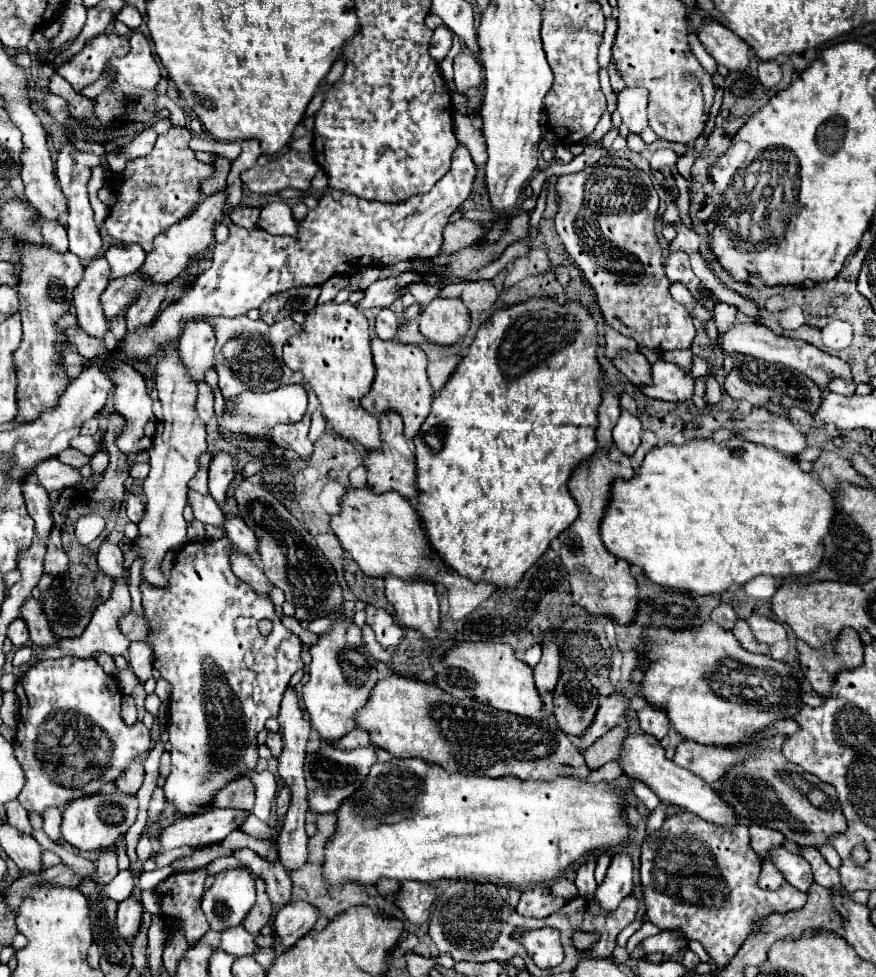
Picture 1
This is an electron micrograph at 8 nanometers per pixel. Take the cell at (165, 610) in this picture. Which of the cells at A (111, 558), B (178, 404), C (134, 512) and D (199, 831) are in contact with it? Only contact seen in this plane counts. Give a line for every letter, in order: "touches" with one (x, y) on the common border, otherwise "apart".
A: apart
B: touches (155, 586)
C: apart
D: touches (194, 814)

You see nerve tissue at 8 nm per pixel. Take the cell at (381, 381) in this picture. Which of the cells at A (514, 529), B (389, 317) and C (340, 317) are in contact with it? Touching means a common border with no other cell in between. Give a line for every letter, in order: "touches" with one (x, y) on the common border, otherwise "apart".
A: touches (424, 419)
B: touches (383, 338)
C: touches (371, 381)

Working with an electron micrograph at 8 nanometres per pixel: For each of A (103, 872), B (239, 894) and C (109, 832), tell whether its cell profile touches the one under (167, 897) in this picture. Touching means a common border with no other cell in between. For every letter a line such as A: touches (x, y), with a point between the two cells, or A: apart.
A: apart
B: touches (203, 912)
C: apart

